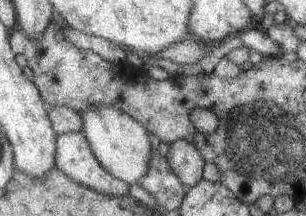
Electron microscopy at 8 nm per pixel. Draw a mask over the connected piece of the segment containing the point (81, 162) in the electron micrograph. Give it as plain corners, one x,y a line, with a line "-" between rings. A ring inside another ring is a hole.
69,132
58,136
57,165
73,180
115,197
130,195
132,186
112,176
101,165
86,133

